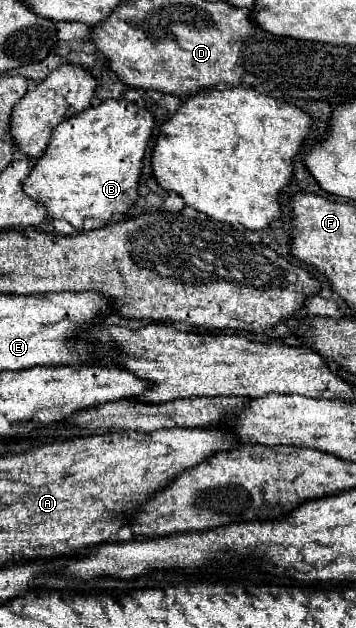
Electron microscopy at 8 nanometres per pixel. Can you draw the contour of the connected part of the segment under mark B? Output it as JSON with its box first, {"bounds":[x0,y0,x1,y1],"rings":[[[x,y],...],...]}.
{"bounds":[23,100,153,228],"rings":[[[105,100],[99,106],[87,108],[61,122],[45,148],[45,154],[33,164],[29,176],[23,180],[23,190],[29,198],[47,208],[51,220],[67,220],[73,228],[81,228],[85,218],[99,218],[103,222],[111,220],[115,212],[127,212],[137,200],[137,184],[141,176],[141,160],[147,142],[153,134],[153,116],[149,110],[139,108],[127,100]]]}

